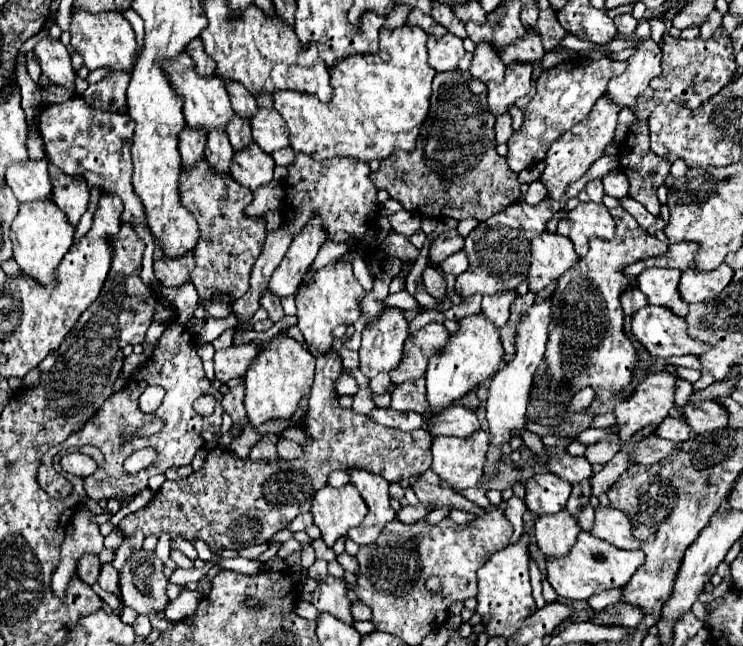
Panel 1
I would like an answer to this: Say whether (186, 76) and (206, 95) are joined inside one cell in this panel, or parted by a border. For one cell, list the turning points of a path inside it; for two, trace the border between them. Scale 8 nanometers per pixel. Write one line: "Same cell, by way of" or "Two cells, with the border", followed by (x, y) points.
Same cell, by way of (194, 88)

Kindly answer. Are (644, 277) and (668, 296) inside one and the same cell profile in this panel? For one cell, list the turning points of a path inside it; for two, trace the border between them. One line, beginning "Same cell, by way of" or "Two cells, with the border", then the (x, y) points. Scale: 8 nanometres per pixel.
Same cell, by way of (654, 289)

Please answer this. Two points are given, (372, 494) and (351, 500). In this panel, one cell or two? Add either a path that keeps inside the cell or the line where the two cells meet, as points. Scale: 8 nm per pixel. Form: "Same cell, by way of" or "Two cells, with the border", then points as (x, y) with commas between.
Two cells, with the border (346, 536), (353, 527), (363, 522), (365, 515), (368, 513), (367, 504), (363, 501), (359, 491), (354, 490), (350, 483)

